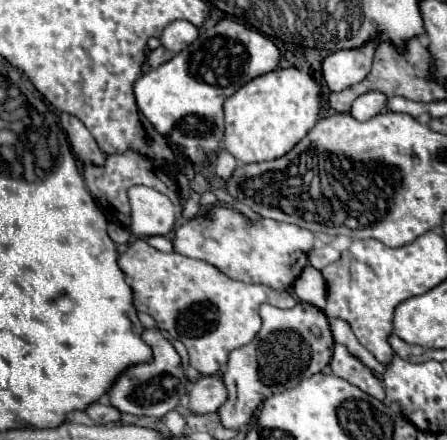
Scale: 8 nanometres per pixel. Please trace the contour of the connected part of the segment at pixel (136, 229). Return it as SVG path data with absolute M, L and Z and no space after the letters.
M135 185L129 189L131 233L137 237L167 235L175 225L175 207L163 193Z

